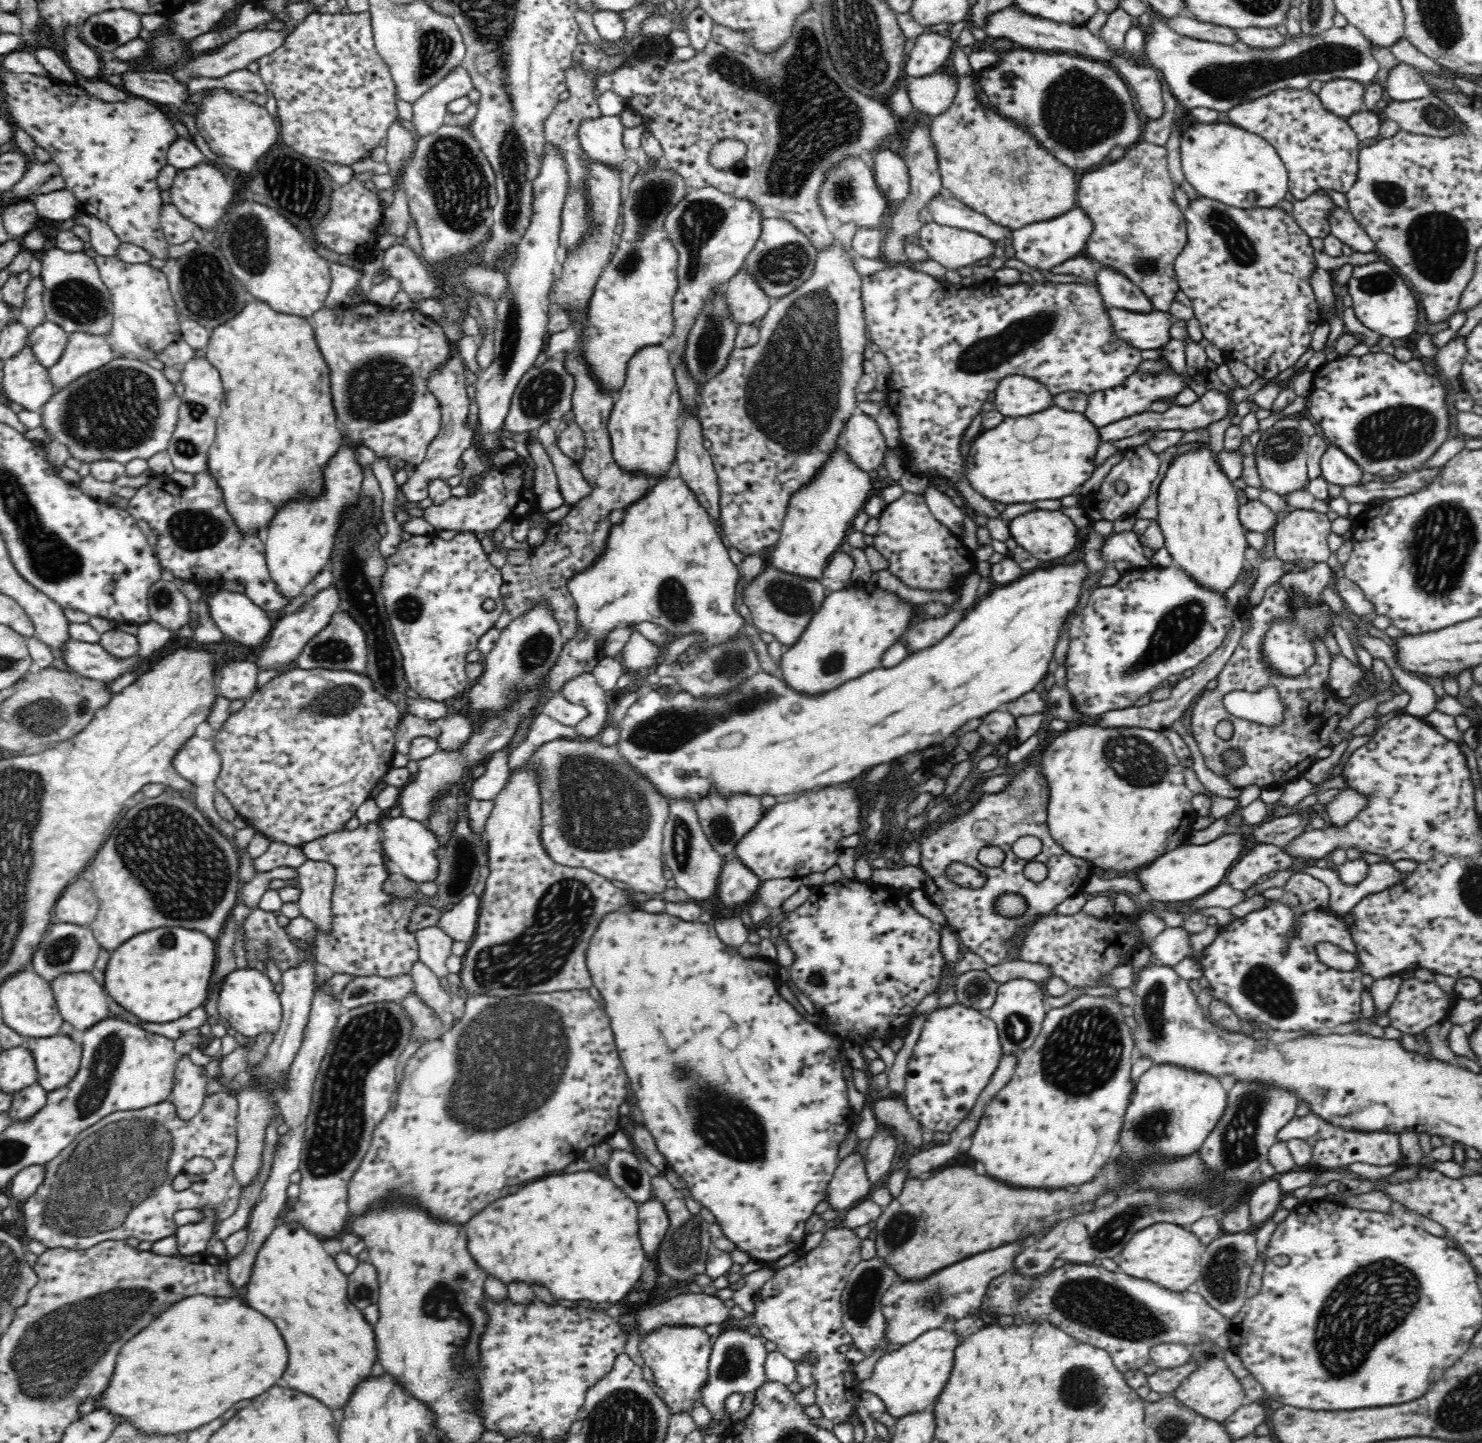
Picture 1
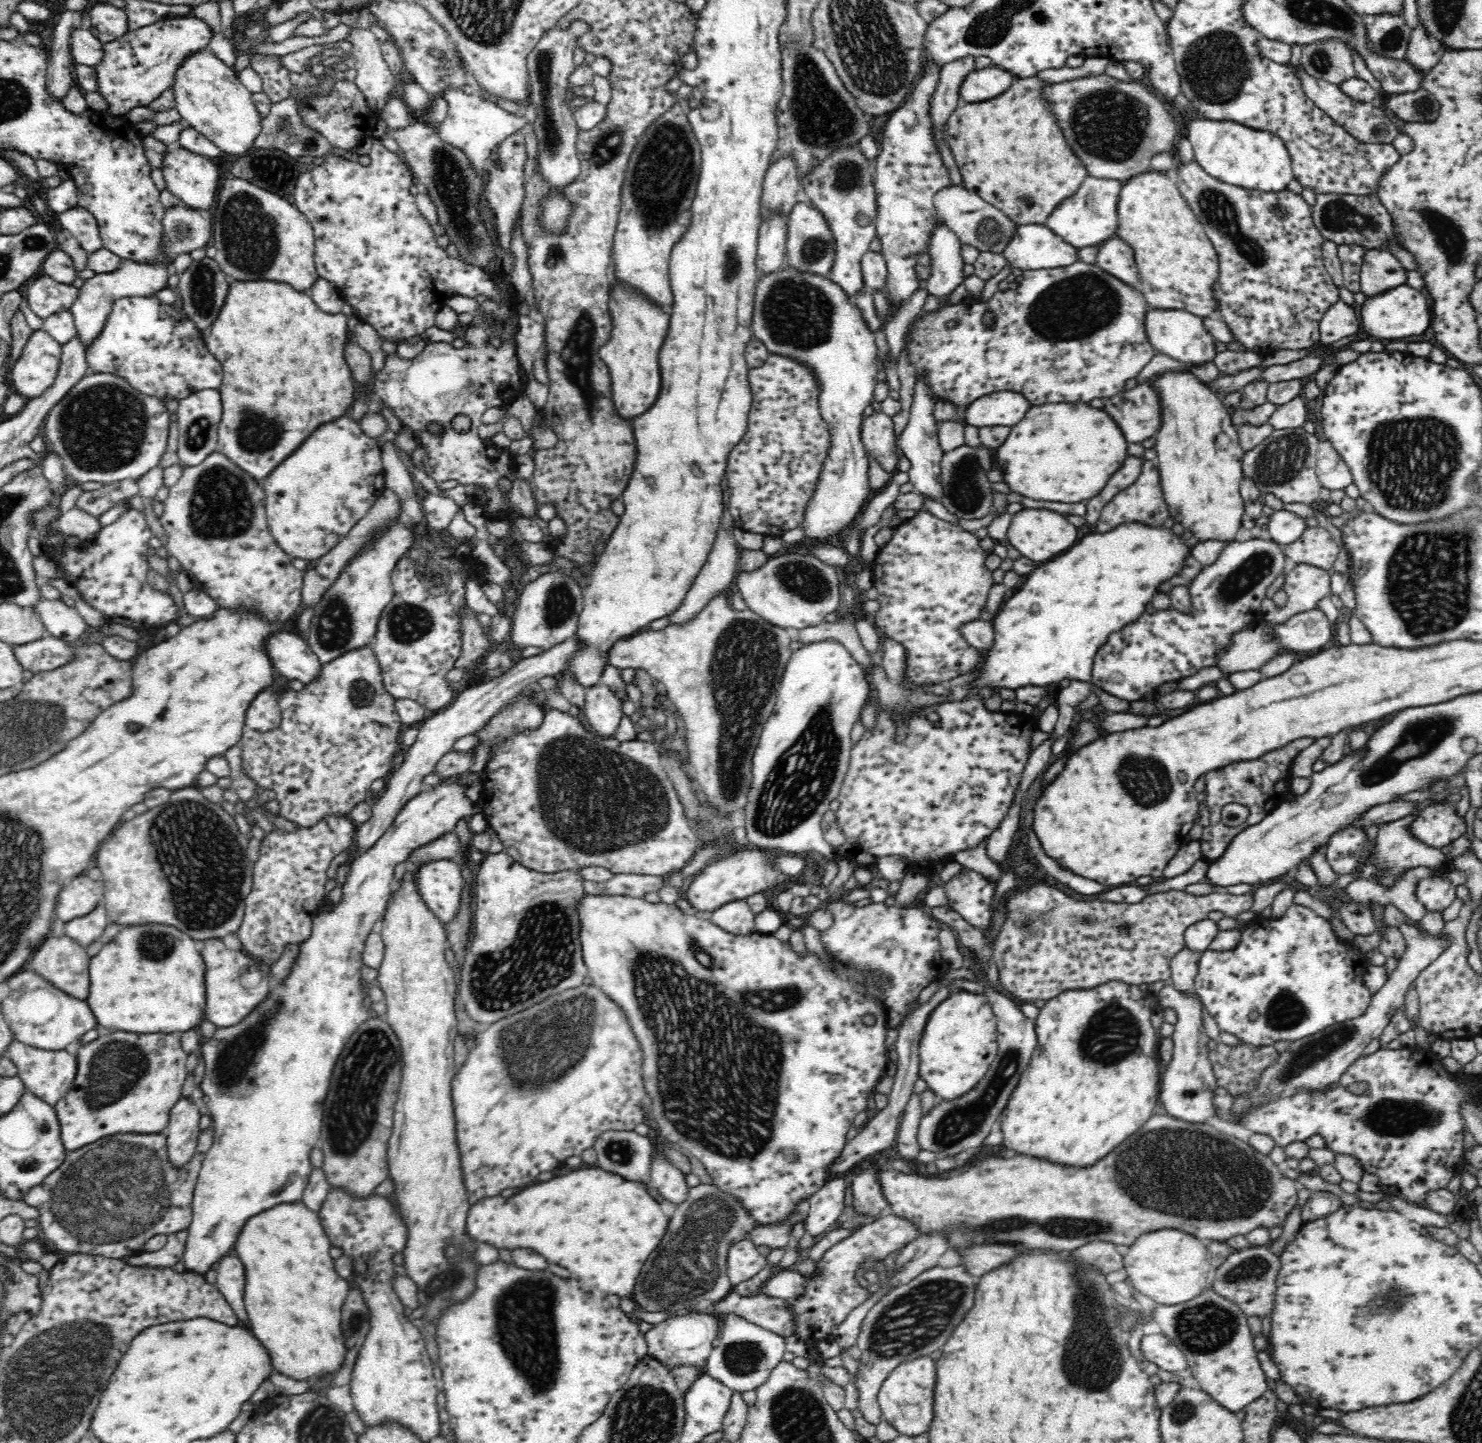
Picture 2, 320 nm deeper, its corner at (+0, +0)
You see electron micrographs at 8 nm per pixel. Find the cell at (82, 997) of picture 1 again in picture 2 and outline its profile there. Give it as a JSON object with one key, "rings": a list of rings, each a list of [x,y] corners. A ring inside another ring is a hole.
{"rings":[[[64,935],[61,937],[46,937],[40,943],[40,948],[34,954],[34,958],[27,964],[32,964],[32,968],[38,974],[42,975],[47,982],[50,982],[59,990],[85,1001],[86,998],[89,998],[90,989],[88,960],[90,960],[90,956],[86,954],[85,947],[68,935]]]}

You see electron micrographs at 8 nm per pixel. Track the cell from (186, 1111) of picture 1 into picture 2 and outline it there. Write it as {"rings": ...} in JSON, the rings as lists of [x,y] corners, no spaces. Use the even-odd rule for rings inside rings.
{"rings":[[[180,1100],[173,1106],[166,1131],[167,1158],[174,1169],[181,1169],[194,1156],[199,1137],[199,1105]]]}

